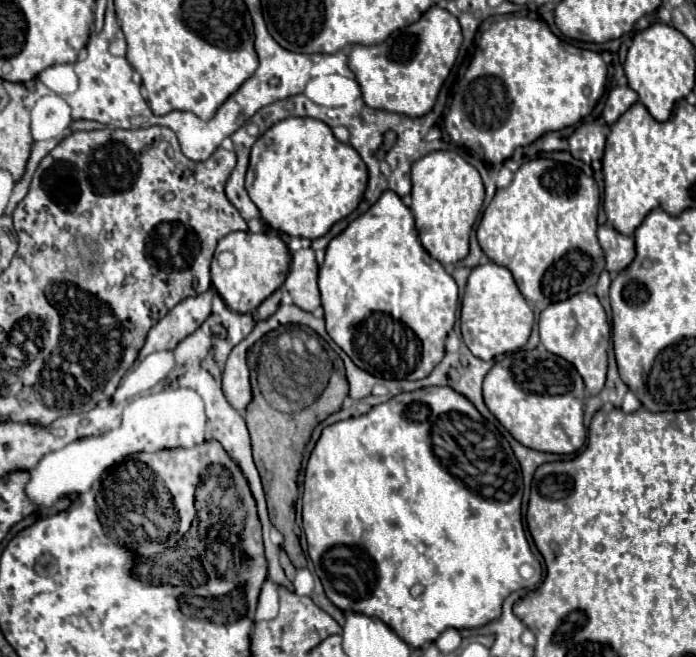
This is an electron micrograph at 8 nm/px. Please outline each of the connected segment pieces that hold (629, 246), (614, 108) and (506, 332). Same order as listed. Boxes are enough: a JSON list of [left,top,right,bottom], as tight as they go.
[[597,225,635,273],[603,87,637,125],[461,261,533,361]]

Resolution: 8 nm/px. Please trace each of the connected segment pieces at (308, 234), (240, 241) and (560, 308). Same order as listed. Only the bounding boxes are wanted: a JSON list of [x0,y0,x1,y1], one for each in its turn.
[[245,117,367,241],[211,233,289,313],[539,293,611,395]]

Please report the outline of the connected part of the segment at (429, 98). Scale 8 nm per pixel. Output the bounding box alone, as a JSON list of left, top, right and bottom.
[349,5,463,117]

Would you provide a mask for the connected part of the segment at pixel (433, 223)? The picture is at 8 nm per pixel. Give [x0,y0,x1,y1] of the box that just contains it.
[411,151,485,265]

